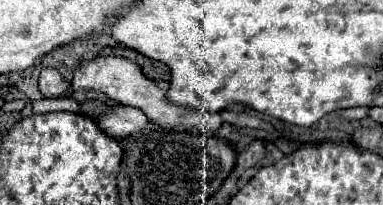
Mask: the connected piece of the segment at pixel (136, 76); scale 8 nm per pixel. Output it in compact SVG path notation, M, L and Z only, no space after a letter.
M95 57L95 59L81 59L73 71L73 81L71 81L71 87L77 91L77 89L83 89L83 91L101 91L105 93L109 99L113 101L119 101L123 105L131 105L131 107L139 107L145 111L145 115L155 121L155 123L161 123L161 125L171 125L171 127L177 127L177 125L185 125L185 127L191 127L191 125L199 125L207 131L215 131L223 119L219 113L203 113L203 111L193 111L193 109L187 109L187 107L177 107L177 105L171 105L165 101L165 91L167 91L169 83L167 81L151 81L143 75L141 67L135 63L135 61L129 61L125 57Z

